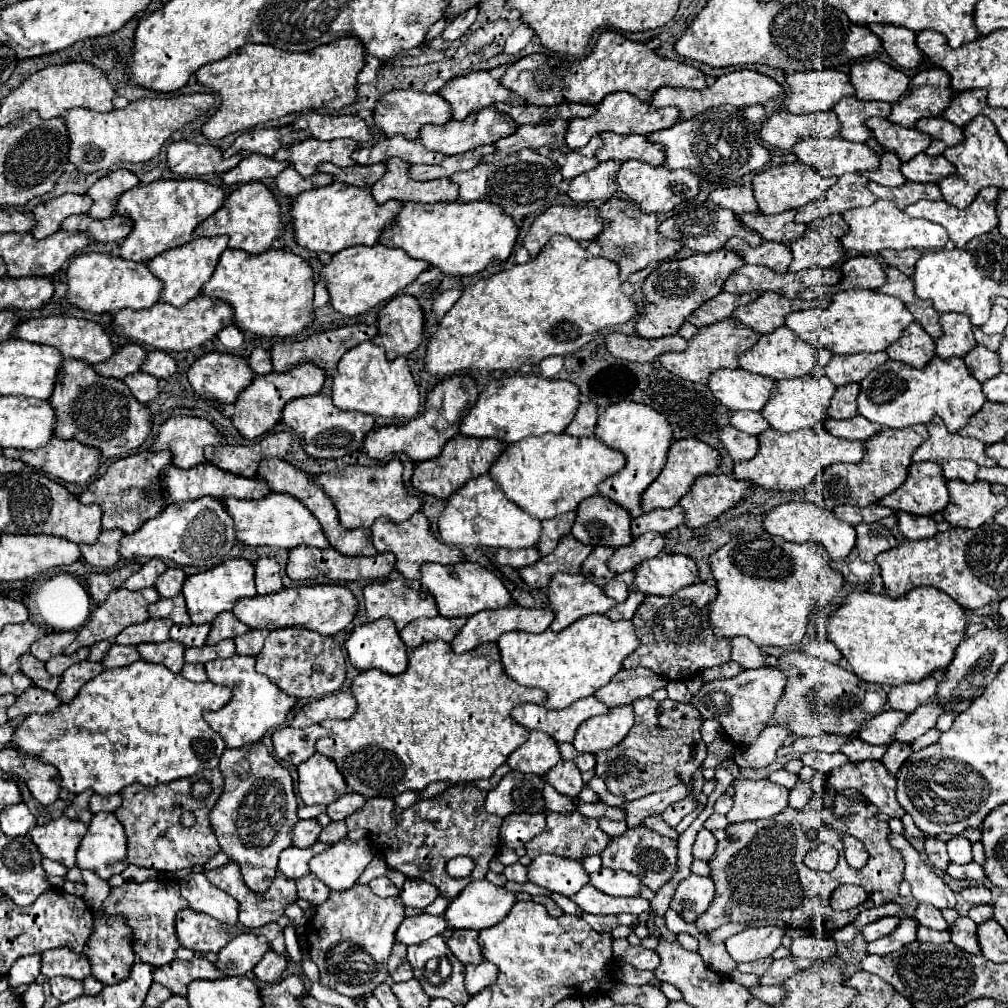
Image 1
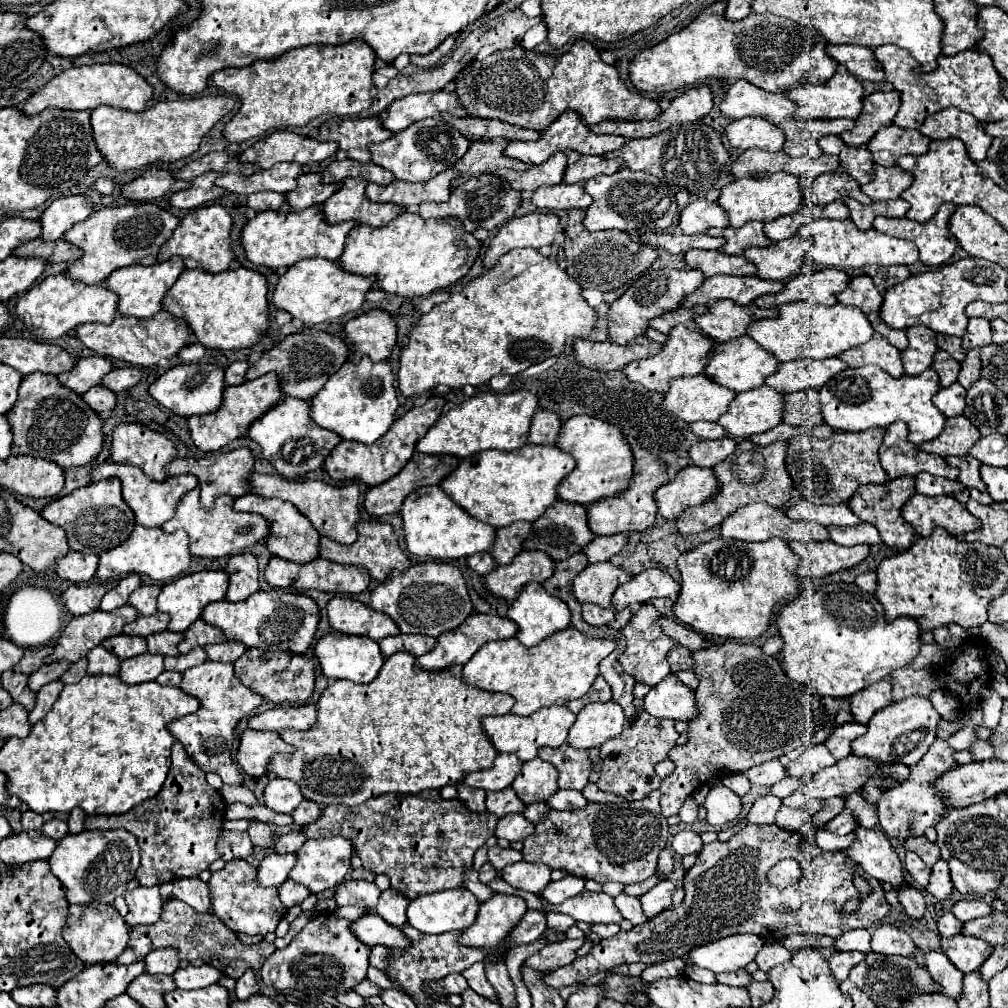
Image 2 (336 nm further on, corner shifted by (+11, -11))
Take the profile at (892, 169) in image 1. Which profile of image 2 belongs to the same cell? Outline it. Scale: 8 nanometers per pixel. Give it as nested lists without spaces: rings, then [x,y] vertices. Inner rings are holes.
[[[824,173],[812,179],[808,187],[804,187],[802,195],[810,205],[828,205],[844,197],[852,197],[864,205],[870,203],[870,199],[860,191],[860,185],[854,179],[848,179],[848,175],[844,173]]]

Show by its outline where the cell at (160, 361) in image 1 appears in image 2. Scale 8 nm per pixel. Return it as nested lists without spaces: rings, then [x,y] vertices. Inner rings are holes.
[[[120,367],[120,369],[112,369],[108,375],[102,377],[102,385],[108,387],[114,393],[126,391],[130,387],[134,387],[142,377],[142,369],[138,367]]]

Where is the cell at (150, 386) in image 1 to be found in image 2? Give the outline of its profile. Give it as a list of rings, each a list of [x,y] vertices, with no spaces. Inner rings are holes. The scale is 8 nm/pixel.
[[[96,385],[92,389],[88,389],[84,395],[82,395],[84,403],[88,407],[92,407],[96,413],[104,413],[104,411],[112,411],[114,405],[116,405],[116,395],[106,389],[104,385]]]

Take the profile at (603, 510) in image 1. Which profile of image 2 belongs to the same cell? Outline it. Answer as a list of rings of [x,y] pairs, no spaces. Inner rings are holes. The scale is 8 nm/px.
[[[558,499],[552,503],[552,507],[548,507],[548,511],[540,519],[536,519],[532,523],[532,537],[528,537],[522,543],[522,547],[528,551],[532,551],[532,549],[544,551],[552,561],[560,561],[560,559],[566,559],[568,555],[580,553],[586,547],[586,543],[590,543],[592,539],[594,539],[594,535],[588,529],[586,507]]]

